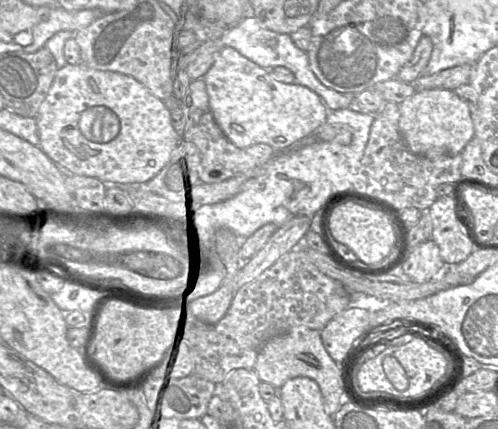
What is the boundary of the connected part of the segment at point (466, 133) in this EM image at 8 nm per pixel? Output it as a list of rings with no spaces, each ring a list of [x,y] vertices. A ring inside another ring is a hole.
[[[418,90],[399,104],[399,129],[412,153],[425,157],[455,156],[474,137],[469,106],[452,90]]]

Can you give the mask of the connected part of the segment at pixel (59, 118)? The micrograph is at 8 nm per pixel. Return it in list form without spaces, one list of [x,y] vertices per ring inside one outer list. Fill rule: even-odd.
[[[82,63],[66,64],[58,70],[35,119],[39,134],[38,145],[52,161],[62,169],[76,175],[94,177],[105,183],[142,183],[149,180],[161,170],[171,153],[178,146],[177,133],[173,128],[169,111],[162,99],[153,95],[143,84],[131,76],[119,72],[92,69]]]

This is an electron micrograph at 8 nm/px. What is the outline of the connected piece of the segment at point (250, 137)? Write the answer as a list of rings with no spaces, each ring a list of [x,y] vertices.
[[[225,46],[205,81],[213,116],[225,136],[238,148],[268,144],[276,152],[283,152],[310,135],[328,116],[328,109],[312,90],[299,84],[285,84],[275,80],[269,70],[260,67],[232,47]]]

